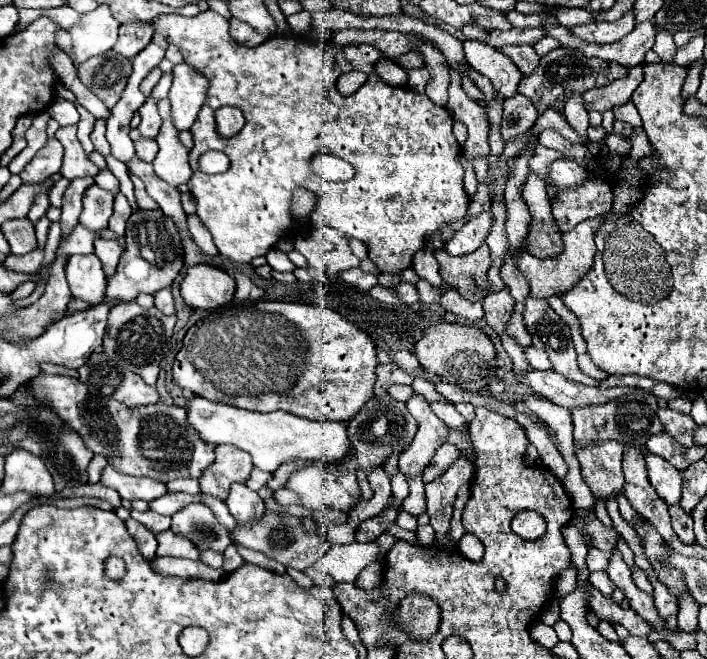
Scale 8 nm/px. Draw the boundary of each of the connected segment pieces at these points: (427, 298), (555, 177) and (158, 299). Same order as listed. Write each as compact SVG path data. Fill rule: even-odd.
M418 281L416 289L418 289L420 301L424 301L424 303L436 303L438 301L438 291L434 287L426 285L426 281Z
M556 159L548 165L548 177L550 185L554 187L576 187L584 179L588 179L588 171L582 169L578 163L572 159Z
M162 289L154 295L154 305L164 313L164 315L174 315L174 299L170 295L170 289Z

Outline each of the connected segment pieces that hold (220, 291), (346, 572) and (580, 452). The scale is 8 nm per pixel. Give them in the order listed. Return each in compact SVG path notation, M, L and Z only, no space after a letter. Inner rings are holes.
M204 263L188 267L180 283L180 295L192 309L222 307L232 301L234 289L236 283L226 271Z
M332 543L330 549L320 559L320 565L332 575L334 581L348 581L354 583L360 571L376 561L378 547L374 543L350 543L340 545Z
M600 441L596 445L584 445L584 449L574 443L574 449L582 465L582 477L592 489L594 497L608 497L622 491L624 445L620 441Z

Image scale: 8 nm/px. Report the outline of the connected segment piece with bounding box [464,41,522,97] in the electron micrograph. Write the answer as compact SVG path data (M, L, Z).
M464 41L464 53L468 65L488 77L498 93L504 97L512 97L516 93L522 73L506 55L482 41Z

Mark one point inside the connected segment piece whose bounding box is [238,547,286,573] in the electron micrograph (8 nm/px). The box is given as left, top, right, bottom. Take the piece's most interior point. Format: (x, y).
(256, 557)

